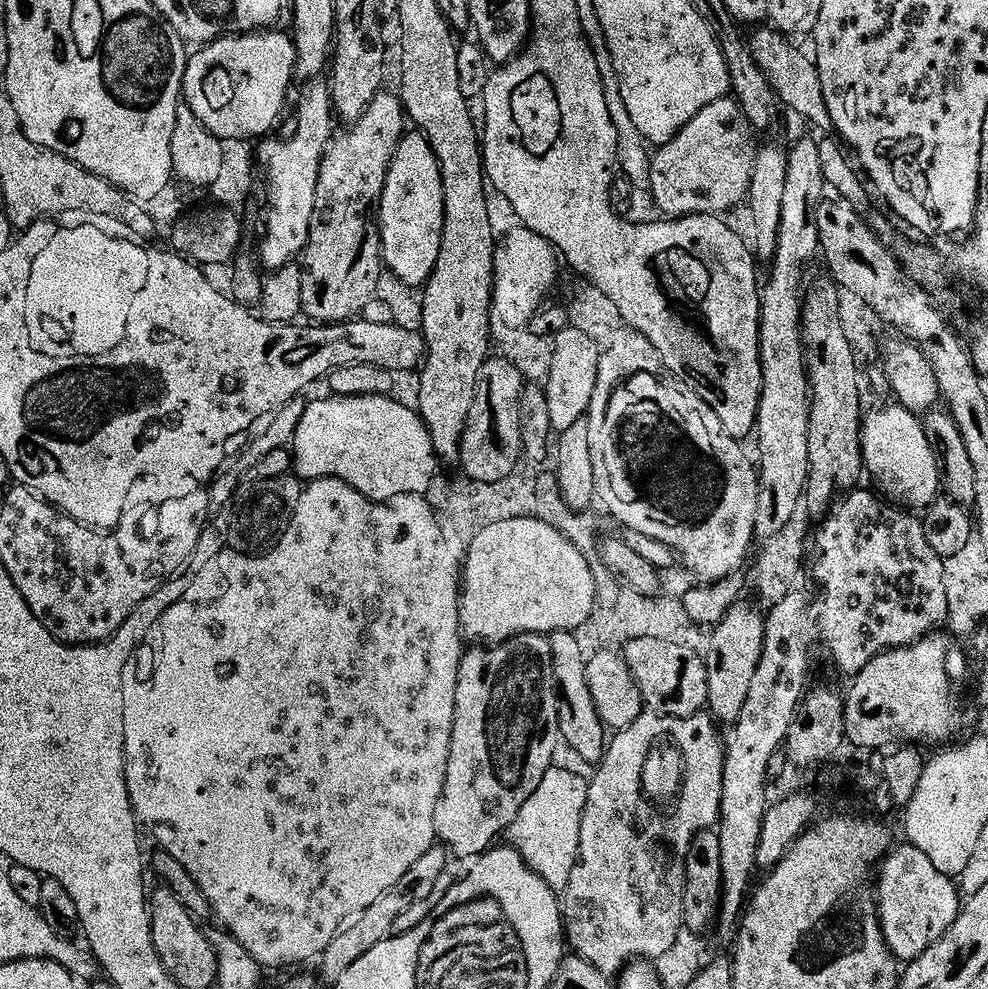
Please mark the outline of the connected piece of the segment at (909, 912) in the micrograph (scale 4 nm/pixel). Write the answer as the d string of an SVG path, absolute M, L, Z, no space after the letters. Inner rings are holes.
M901 843L902 846L893 847L884 857L878 868L878 883L874 888L874 899L880 918L880 929L884 935L884 941L888 944L893 956L900 962L911 962L918 959L924 951L934 942L938 942L950 930L950 926L956 920L962 907L962 896L956 893L953 877L934 870L934 862L922 854L913 844Z

